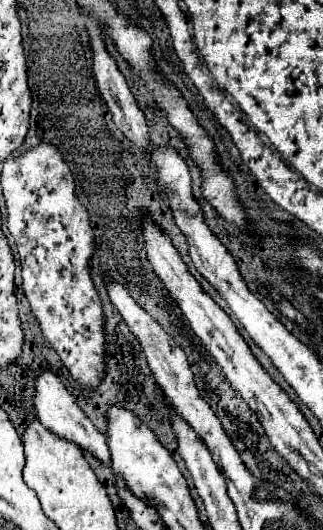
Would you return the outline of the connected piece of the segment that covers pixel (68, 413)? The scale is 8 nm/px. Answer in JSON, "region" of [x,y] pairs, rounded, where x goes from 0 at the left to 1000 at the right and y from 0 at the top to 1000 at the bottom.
{"region":[[[155,698],[130,702],[111,713],[111,774],[118,774],[118,789],[130,796],[130,804],[142,804],[142,811],[155,811],[167,823],[229,834],[241,838],[254,849],[279,853],[303,872],[316,875],[341,875],[341,849],[334,849],[334,830],[322,819],[310,819],[291,800],[272,792],[272,785],[248,774],[248,766],[235,762],[235,755],[223,751],[223,743],[204,736],[204,728],[180,717],[173,706],[161,706]]]}

